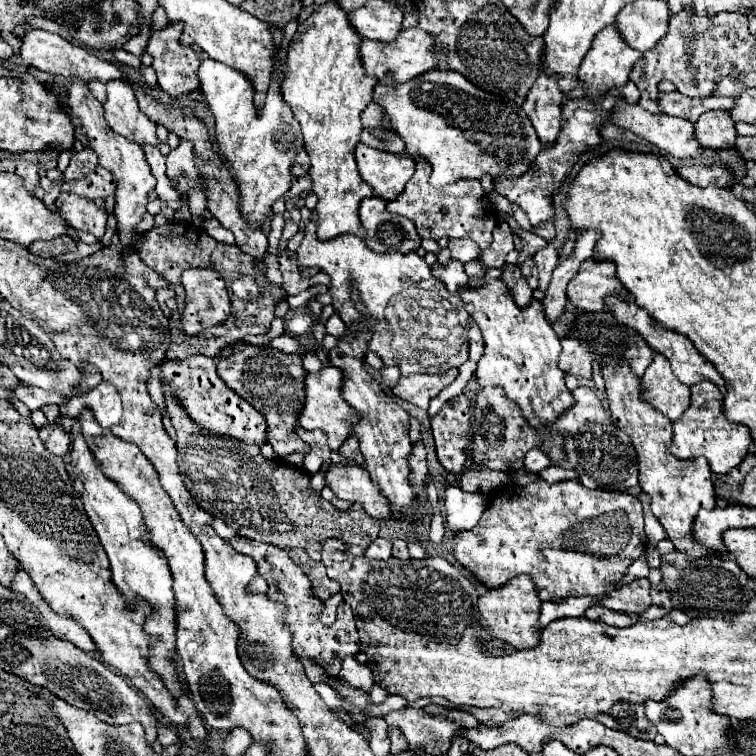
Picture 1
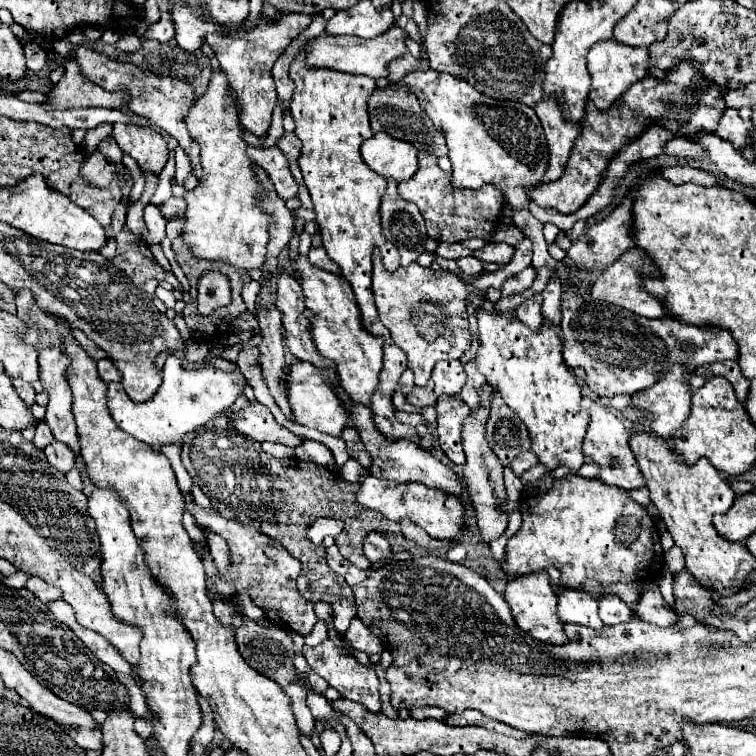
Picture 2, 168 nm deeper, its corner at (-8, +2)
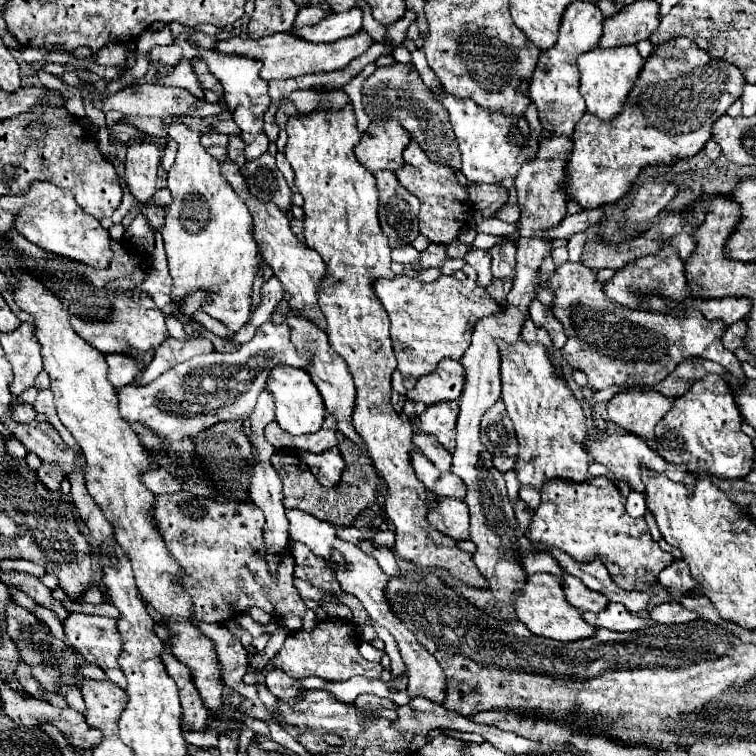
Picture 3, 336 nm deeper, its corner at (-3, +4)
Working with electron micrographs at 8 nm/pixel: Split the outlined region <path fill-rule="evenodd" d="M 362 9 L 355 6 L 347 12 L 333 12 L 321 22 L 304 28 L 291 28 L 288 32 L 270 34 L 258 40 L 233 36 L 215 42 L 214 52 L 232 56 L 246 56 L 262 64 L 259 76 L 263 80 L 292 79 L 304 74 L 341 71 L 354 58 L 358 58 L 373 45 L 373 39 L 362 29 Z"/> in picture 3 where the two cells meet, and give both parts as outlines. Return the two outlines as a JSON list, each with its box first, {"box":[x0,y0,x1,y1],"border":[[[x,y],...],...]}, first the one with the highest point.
[{"box":[291,6,362,44],"border":[[[355,6],[347,12],[333,12],[323,18],[321,22],[304,28],[291,28],[293,36],[315,44],[328,44],[348,36],[355,35],[362,29],[362,9]]]},{"box":[214,29,373,80],"border":[[[361,29],[353,36],[343,38],[328,44],[315,44],[301,40],[288,32],[270,34],[258,40],[247,38],[241,39],[240,36],[233,36],[227,40],[215,42],[214,52],[232,56],[246,56],[262,64],[259,76],[263,80],[292,79],[304,74],[317,74],[319,72],[341,71],[346,68],[354,58],[358,58],[373,45],[373,39],[369,37],[366,30]]]}]

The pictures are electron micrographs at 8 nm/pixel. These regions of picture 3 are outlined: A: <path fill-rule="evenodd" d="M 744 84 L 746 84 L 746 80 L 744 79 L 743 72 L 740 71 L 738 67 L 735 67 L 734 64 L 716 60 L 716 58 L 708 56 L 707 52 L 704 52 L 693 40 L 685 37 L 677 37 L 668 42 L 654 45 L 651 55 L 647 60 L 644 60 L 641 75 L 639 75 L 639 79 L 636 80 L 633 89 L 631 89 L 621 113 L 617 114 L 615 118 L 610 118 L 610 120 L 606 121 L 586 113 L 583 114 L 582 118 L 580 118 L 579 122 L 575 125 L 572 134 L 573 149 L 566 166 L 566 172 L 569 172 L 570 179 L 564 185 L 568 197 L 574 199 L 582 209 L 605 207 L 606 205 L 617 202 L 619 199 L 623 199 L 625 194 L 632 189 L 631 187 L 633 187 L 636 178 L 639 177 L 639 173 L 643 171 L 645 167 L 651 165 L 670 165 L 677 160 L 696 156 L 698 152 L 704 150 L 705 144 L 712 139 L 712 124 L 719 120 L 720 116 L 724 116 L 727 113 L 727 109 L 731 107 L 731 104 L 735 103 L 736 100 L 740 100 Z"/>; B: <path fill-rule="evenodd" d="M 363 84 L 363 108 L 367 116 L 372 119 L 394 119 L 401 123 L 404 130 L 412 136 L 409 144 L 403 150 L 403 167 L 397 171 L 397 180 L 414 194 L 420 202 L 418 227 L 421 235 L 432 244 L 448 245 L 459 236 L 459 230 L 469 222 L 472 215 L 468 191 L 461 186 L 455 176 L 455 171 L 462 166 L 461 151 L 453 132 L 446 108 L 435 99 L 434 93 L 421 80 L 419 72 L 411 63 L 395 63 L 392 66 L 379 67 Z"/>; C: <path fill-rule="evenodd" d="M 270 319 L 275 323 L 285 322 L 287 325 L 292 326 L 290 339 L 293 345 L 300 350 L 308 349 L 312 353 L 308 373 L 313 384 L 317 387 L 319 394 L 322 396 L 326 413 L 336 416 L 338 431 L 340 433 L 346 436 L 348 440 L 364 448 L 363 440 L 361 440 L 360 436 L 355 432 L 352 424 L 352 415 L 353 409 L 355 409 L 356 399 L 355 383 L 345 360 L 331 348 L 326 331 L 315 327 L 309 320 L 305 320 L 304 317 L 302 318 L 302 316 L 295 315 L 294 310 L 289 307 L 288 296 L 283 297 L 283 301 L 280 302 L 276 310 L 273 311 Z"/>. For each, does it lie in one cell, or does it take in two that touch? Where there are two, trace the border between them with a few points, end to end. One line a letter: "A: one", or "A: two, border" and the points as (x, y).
A: one
B: two, border (412, 139), (430, 159), (443, 163), (454, 171)
C: one

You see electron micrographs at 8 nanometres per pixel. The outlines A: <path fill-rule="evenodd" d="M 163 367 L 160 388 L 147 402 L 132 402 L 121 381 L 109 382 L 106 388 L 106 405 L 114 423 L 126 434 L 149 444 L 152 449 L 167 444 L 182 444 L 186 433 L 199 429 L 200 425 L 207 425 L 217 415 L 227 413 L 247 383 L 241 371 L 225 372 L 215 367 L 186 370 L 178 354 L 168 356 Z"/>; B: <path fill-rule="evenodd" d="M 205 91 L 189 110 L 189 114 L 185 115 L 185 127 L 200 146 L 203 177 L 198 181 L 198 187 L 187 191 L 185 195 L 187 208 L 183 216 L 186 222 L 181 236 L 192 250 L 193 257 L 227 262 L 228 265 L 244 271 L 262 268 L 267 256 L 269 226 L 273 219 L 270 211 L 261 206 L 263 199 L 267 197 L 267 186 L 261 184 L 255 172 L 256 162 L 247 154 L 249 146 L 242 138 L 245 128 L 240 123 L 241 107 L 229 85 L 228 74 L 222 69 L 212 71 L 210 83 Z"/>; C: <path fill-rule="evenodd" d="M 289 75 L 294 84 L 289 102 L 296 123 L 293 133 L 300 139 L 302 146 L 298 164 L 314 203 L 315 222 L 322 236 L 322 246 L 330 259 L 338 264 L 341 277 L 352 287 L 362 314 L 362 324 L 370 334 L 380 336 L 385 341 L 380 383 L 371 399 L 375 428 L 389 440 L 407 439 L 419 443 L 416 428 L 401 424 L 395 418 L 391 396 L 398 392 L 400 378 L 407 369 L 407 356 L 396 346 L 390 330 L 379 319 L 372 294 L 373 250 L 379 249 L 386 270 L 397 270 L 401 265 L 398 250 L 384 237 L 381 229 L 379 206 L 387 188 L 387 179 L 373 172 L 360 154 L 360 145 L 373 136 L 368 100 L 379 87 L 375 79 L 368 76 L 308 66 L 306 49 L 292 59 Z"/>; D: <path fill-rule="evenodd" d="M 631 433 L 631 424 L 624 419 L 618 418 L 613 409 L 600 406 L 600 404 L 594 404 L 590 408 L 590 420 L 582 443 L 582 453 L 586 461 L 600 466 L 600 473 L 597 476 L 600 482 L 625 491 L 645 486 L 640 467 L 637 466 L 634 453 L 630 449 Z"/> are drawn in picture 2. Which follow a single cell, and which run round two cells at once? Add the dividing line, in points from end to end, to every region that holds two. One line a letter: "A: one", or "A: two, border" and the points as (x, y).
A: one
B: one
C: one
D: one

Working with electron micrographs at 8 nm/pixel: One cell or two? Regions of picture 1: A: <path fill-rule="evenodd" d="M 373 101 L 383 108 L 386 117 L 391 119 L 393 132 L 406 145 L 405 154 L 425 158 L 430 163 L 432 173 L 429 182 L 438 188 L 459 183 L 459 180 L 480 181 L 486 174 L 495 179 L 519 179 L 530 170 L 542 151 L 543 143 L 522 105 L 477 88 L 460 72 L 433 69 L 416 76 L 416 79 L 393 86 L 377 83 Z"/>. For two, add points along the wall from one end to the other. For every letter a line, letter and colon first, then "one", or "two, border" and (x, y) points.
A: one

